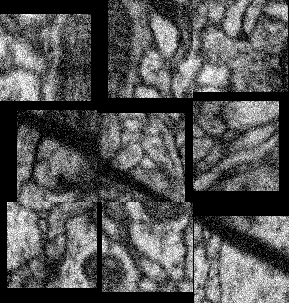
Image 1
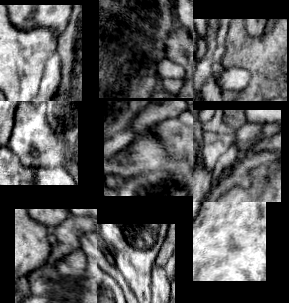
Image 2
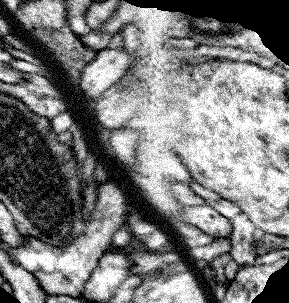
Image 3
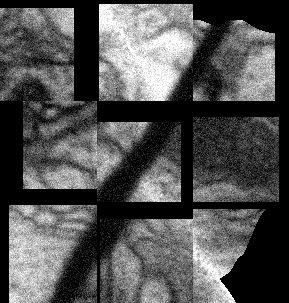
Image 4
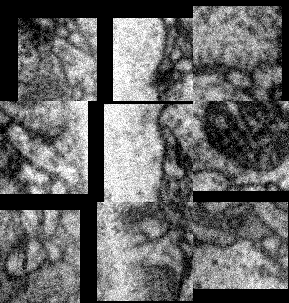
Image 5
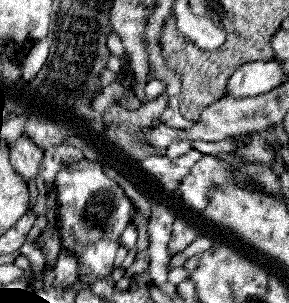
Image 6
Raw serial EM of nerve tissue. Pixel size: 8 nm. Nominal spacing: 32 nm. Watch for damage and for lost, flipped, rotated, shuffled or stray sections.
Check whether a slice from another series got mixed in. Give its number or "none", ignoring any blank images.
5

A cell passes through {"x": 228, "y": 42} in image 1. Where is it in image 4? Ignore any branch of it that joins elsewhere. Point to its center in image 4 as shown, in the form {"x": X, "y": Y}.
{"x": 199, "y": 294}

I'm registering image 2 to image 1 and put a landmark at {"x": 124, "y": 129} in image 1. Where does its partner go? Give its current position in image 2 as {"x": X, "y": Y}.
{"x": 164, "y": 83}

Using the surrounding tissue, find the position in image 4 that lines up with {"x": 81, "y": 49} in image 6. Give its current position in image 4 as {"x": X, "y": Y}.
{"x": 197, "y": 148}

